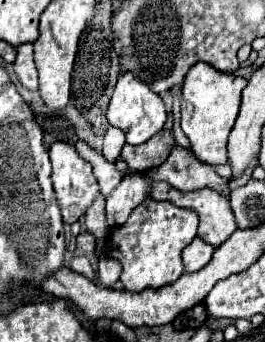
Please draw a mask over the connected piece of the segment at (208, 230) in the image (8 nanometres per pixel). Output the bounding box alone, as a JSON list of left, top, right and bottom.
[149,182,237,248]

